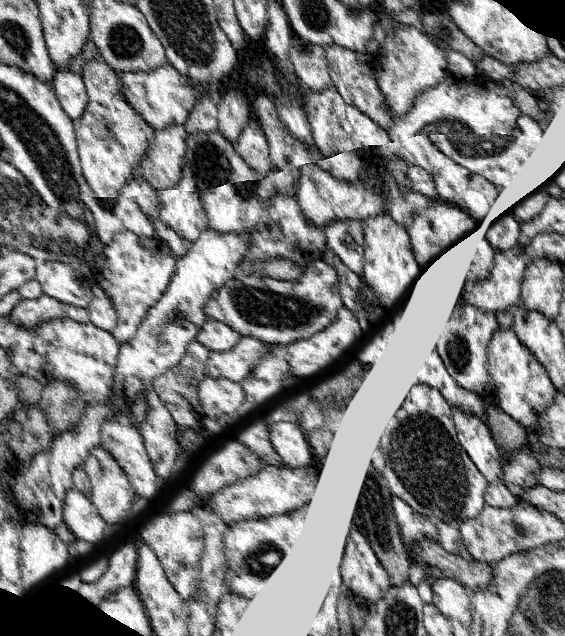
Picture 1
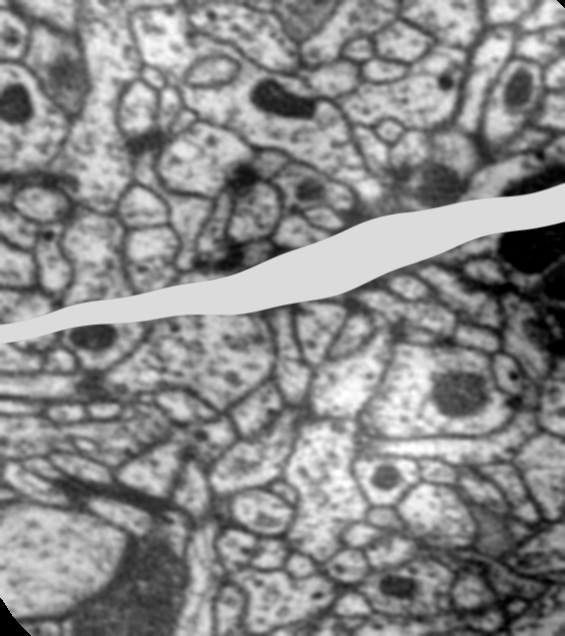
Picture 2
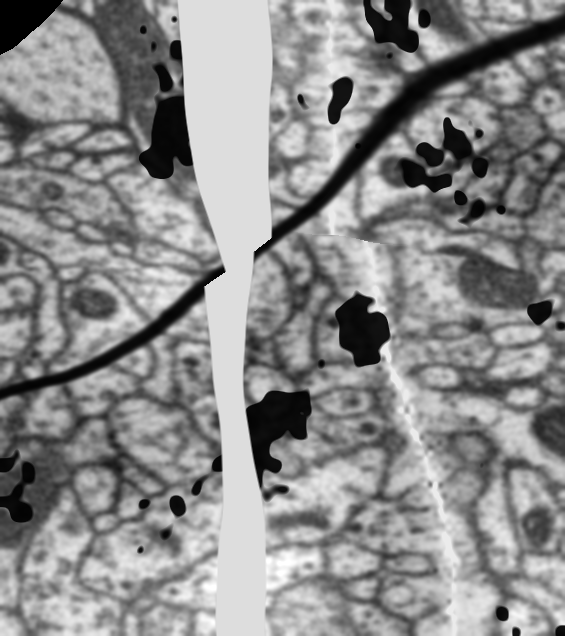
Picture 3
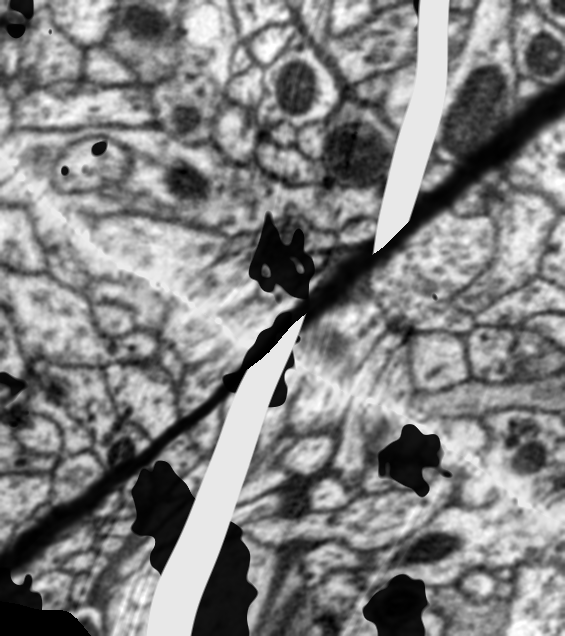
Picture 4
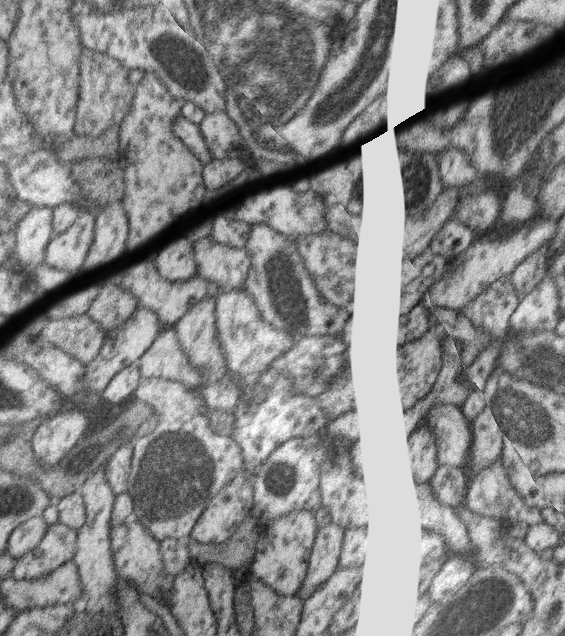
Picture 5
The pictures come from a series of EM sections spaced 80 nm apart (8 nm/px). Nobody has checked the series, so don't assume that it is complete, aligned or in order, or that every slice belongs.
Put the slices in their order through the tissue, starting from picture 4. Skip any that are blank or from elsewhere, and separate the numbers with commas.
4, 2, 3, 5, 1

